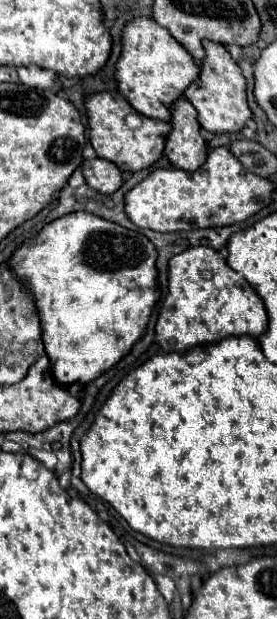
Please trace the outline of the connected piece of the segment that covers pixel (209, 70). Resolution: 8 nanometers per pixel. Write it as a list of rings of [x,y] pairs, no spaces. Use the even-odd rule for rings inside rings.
[[[203,41],[207,57],[201,65],[199,79],[187,87],[185,97],[191,101],[191,105],[199,111],[199,123],[209,133],[239,133],[241,127],[247,125],[249,119],[253,119],[253,113],[247,103],[247,81],[241,73],[241,67],[233,61],[229,51],[213,41]]]

